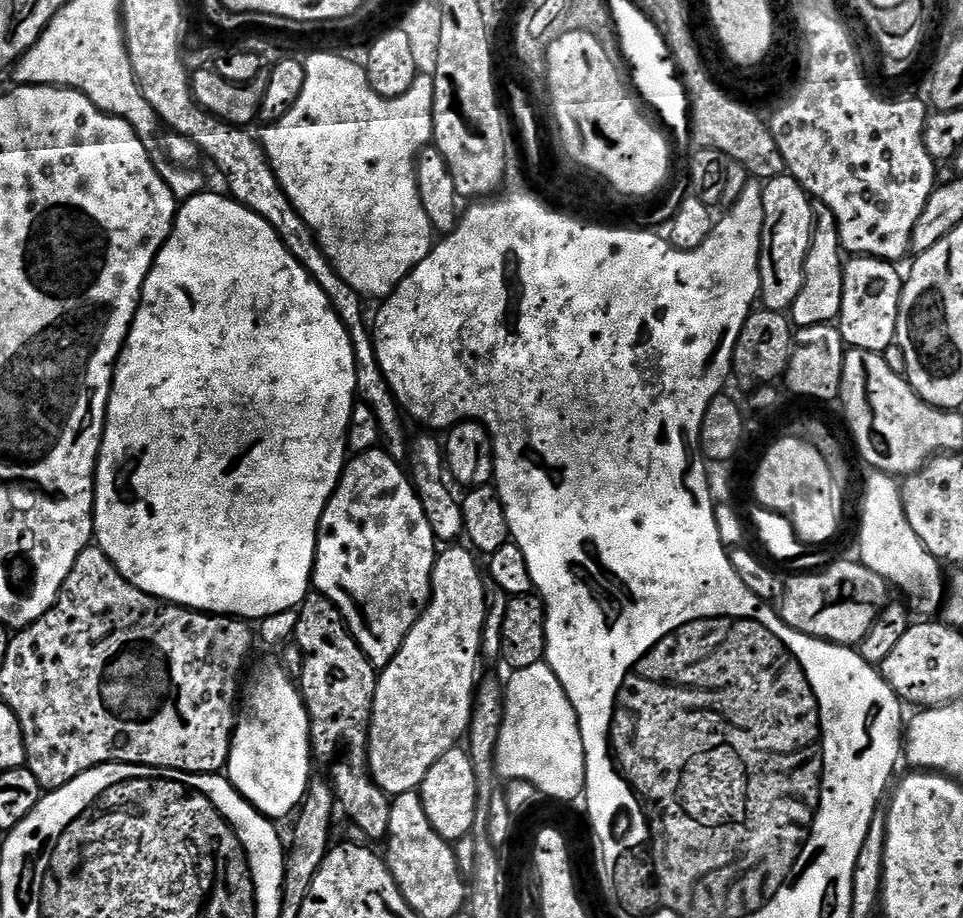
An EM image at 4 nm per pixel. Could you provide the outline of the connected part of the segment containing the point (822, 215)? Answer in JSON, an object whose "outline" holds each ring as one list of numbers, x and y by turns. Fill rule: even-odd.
{"outline":[[813,200,812,237,806,254,804,281,802,290,798,290,798,298,794,298,790,309,790,319,796,328,822,326,839,321,842,310,845,259,845,253,840,246,840,235,836,229,836,219,834,214,830,214,830,206,826,206,820,200]]}

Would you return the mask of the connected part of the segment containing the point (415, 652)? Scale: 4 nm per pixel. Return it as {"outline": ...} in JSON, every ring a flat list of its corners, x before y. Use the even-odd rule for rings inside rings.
{"outline":[[460,546,445,547,448,549,445,552,443,549,437,555,436,565,432,571,432,600,426,606,424,613,418,618,418,622,414,622,410,634,406,634,406,642,402,642,396,657,382,669,376,681,376,693,372,703,372,721,368,731,368,768,372,772,373,782,390,798,398,794,417,791,420,783,426,778,426,774,430,774,430,766,434,766,434,762,438,762,438,758,442,758,442,754,446,754,452,748,457,747,467,737,468,727,472,721,472,701,478,687,476,663,481,663,482,660,482,637,486,614,488,613,488,599,484,589,485,577,482,575,481,565,480,568,476,565,475,558,477,559,477,557,467,547,464,547,465,549,456,547]]}

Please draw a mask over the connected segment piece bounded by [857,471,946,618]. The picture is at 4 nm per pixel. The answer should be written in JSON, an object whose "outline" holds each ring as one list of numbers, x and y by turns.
{"outline":[[873,471,867,484,858,536,858,558,868,569,874,570,891,585,896,585,910,598,909,607,930,618,943,607,946,595,946,578,942,574,941,561,934,558,924,546,918,534,911,529,902,506,901,485,889,473]]}

